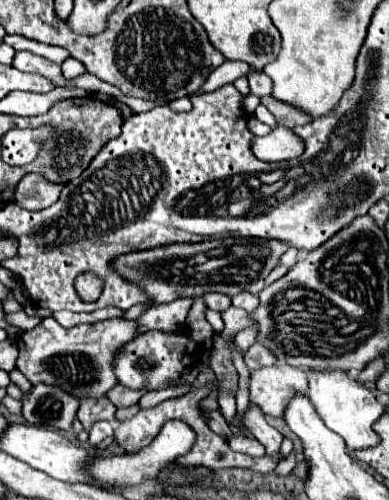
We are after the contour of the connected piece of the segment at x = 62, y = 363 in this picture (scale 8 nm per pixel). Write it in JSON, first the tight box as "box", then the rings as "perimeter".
{"box":[17,316,137,398],"perimeter":[[[49,316],[31,332],[23,332],[17,338],[17,368],[27,376],[31,384],[45,382],[51,386],[59,386],[79,398],[101,398],[107,396],[107,392],[117,384],[117,378],[113,374],[113,358],[117,350],[135,336],[137,324],[123,318],[81,324],[65,330]]]}

